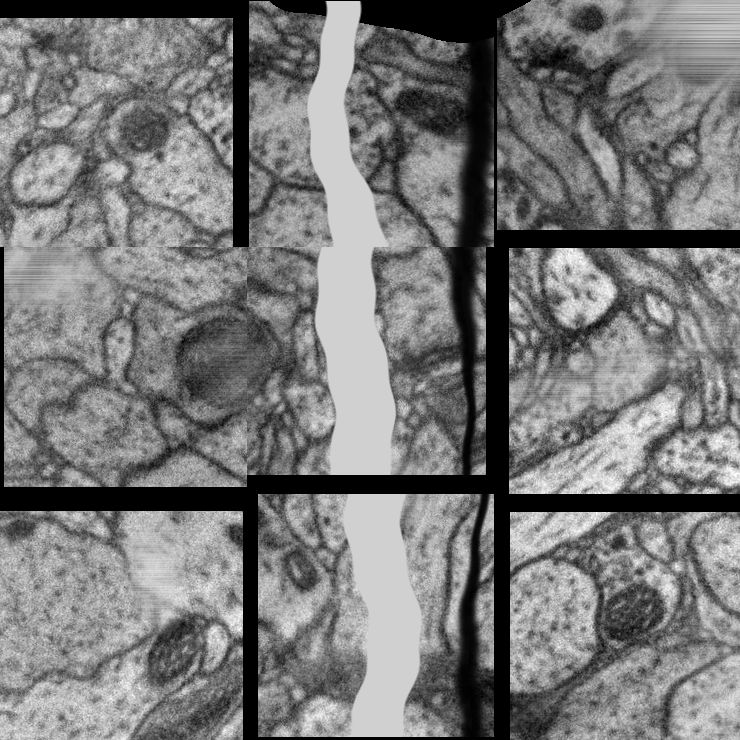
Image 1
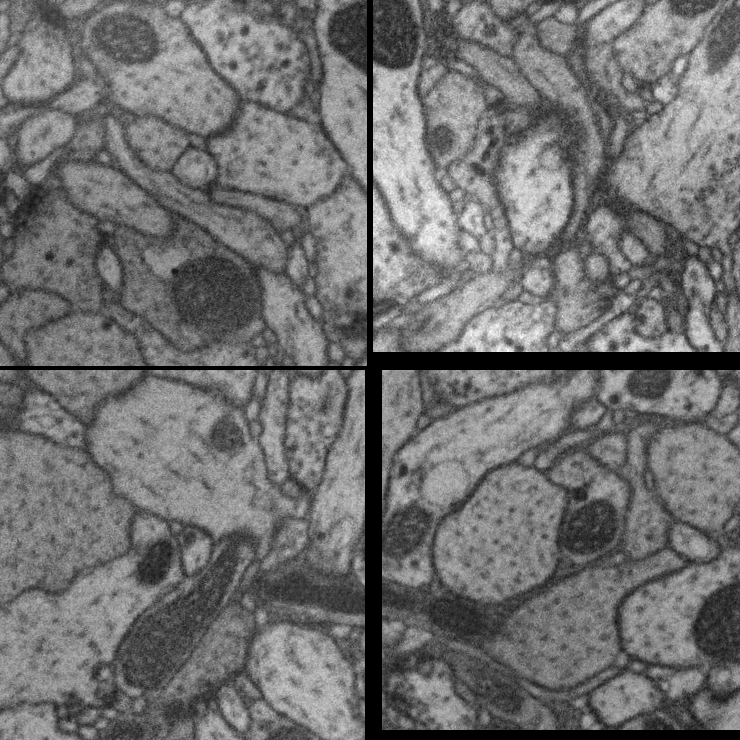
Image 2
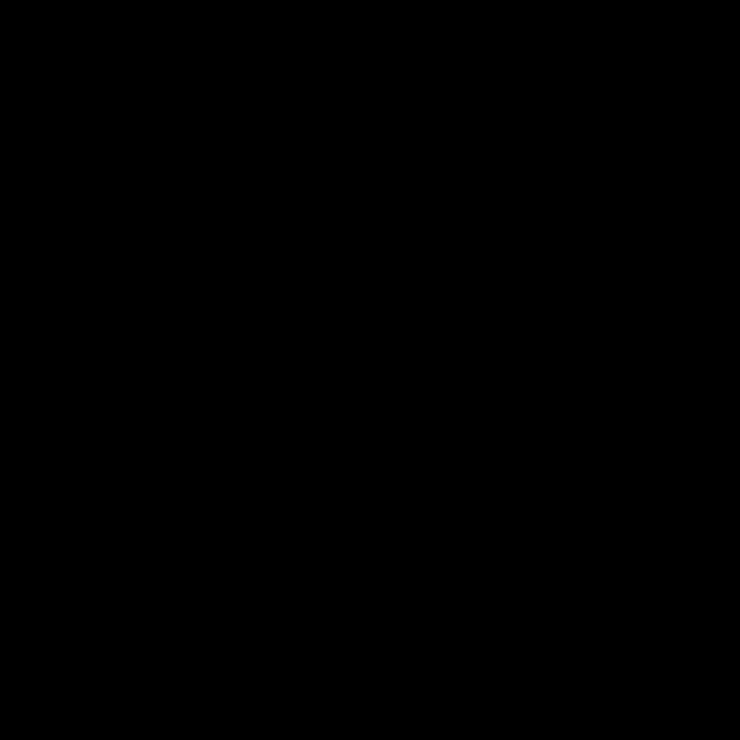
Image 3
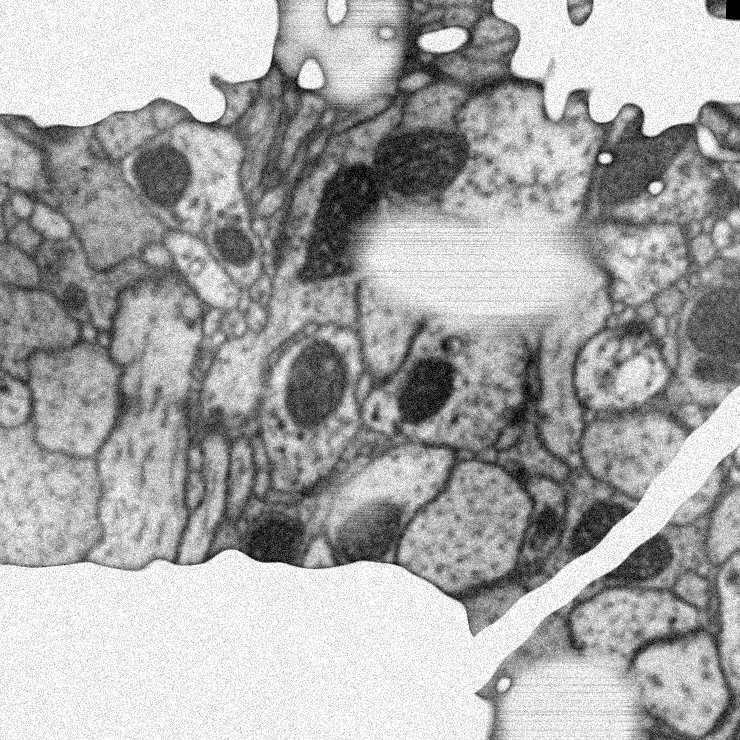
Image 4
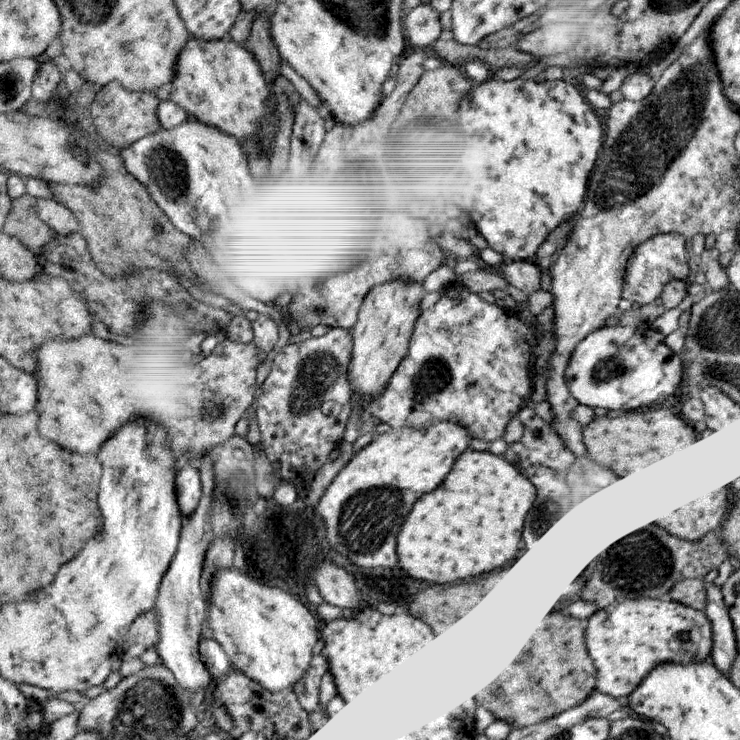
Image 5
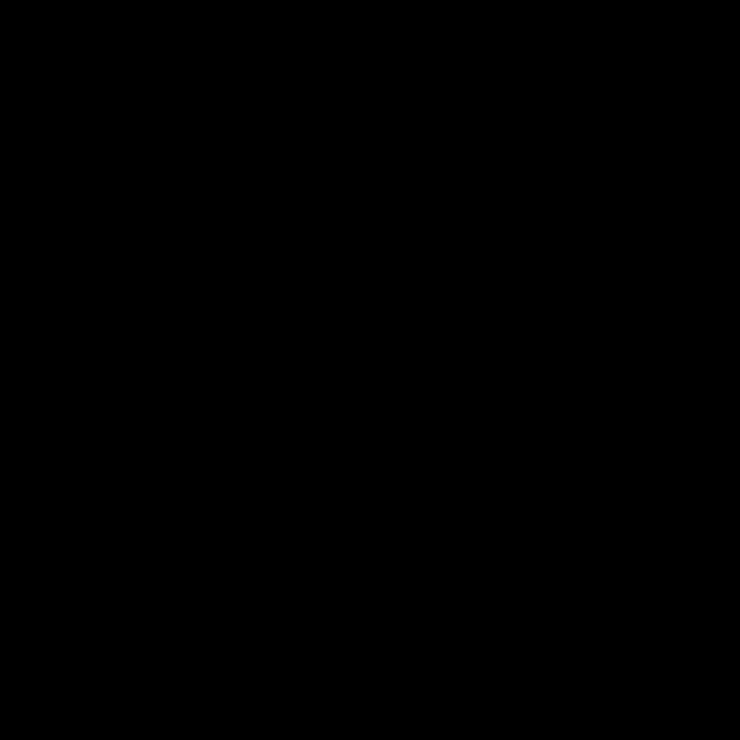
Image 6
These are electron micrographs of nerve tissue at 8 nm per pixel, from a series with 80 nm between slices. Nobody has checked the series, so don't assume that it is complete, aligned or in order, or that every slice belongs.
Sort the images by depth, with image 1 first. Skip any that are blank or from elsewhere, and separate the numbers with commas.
1, 2, 5, 4

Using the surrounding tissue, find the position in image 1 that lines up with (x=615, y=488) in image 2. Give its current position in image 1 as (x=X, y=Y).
(x=651, y=577)

